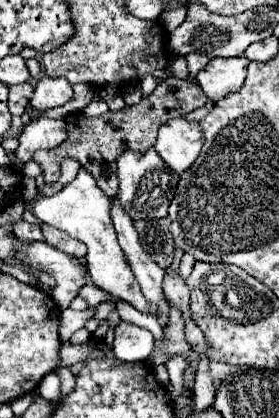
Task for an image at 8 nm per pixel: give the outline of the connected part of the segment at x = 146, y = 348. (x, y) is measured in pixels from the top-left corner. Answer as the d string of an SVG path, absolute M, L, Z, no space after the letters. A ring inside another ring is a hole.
M122 321L116 327L112 351L124 363L142 363L154 351L154 335L148 329Z

